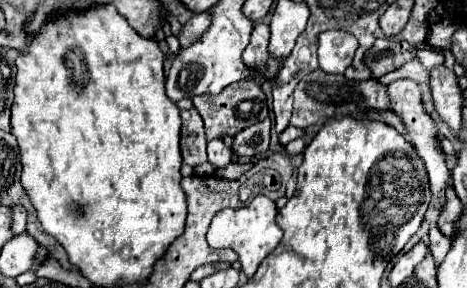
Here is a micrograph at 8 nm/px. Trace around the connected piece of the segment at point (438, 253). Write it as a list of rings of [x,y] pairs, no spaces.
[[[433,225],[433,227],[429,229],[429,241],[431,241],[431,253],[433,253],[433,257],[435,257],[437,265],[439,265],[439,263],[445,259],[449,247],[451,247],[451,239],[445,237],[445,235],[439,231],[437,225]]]

